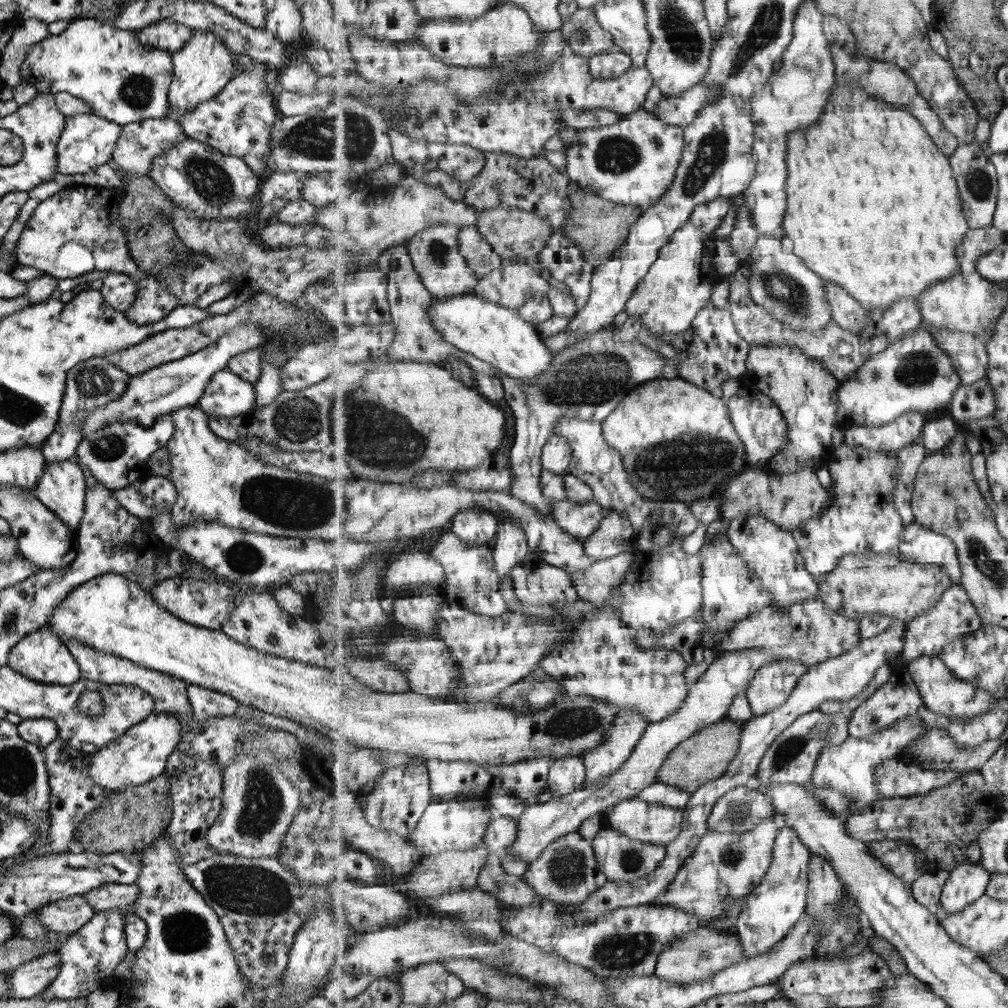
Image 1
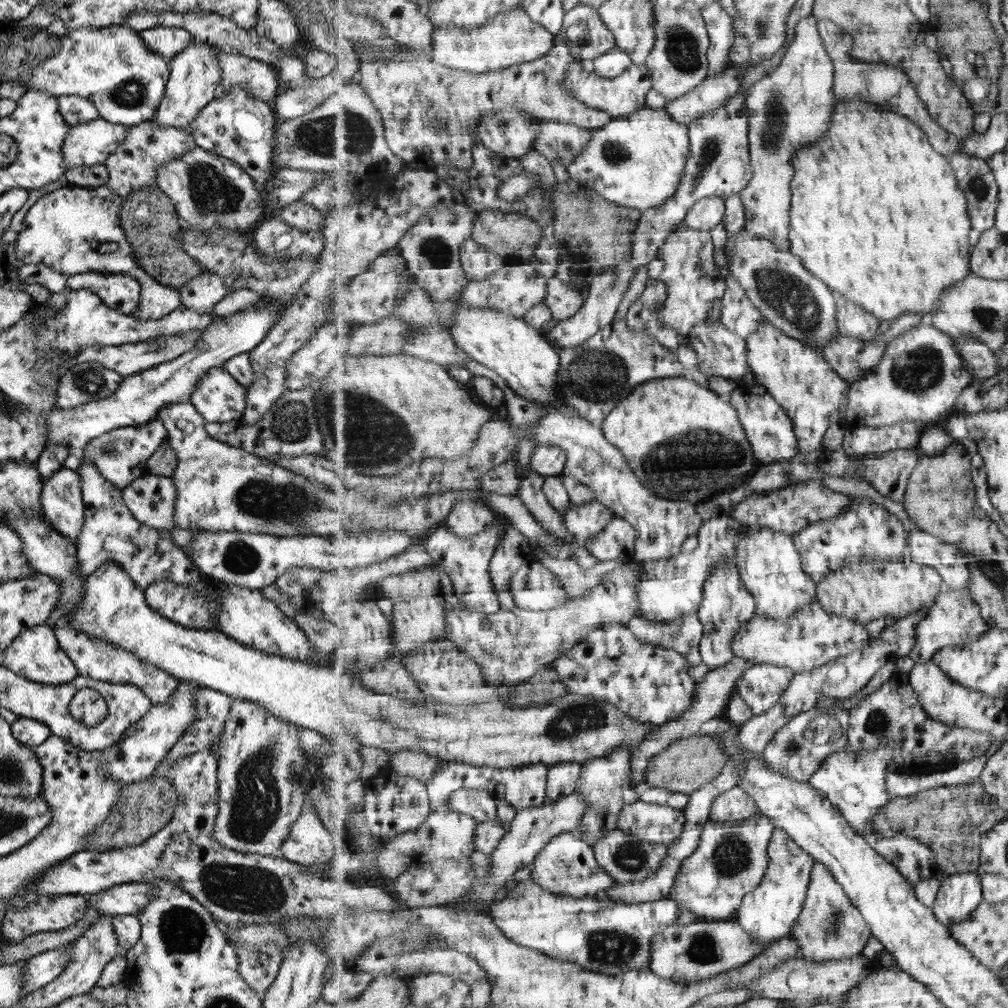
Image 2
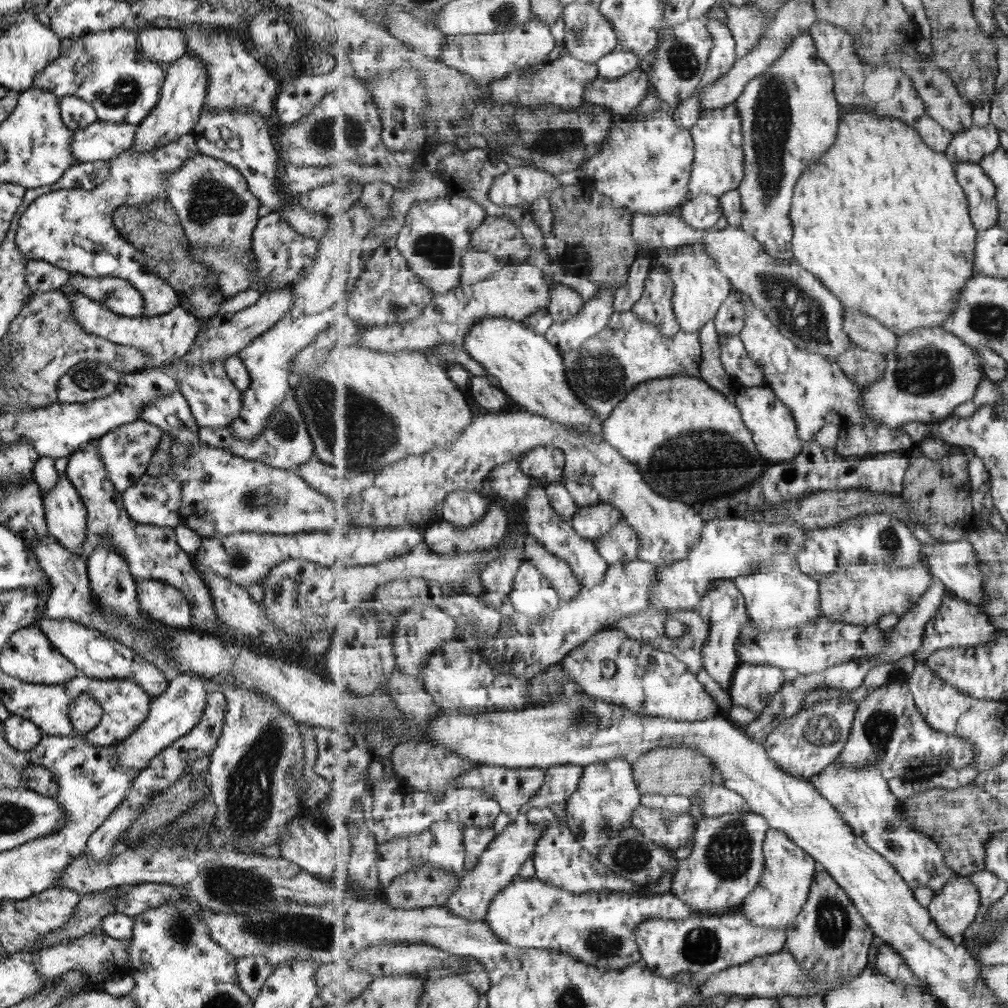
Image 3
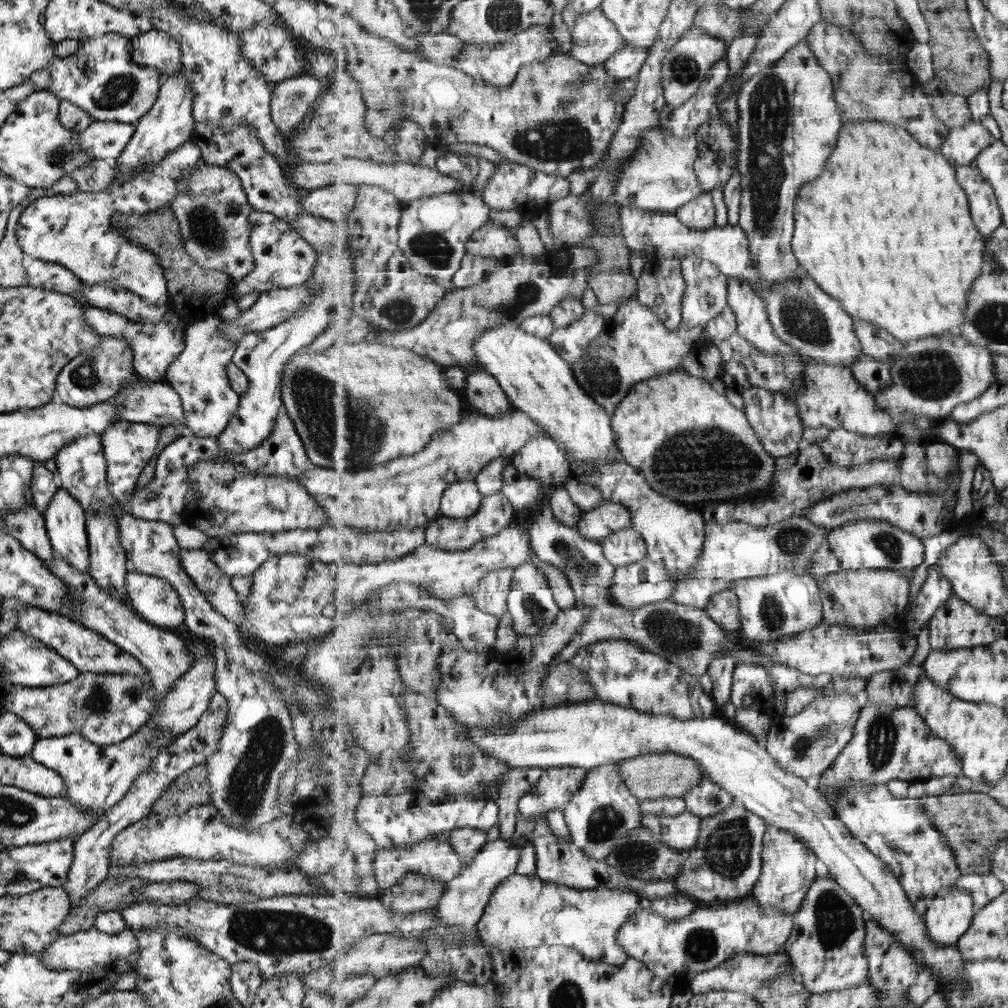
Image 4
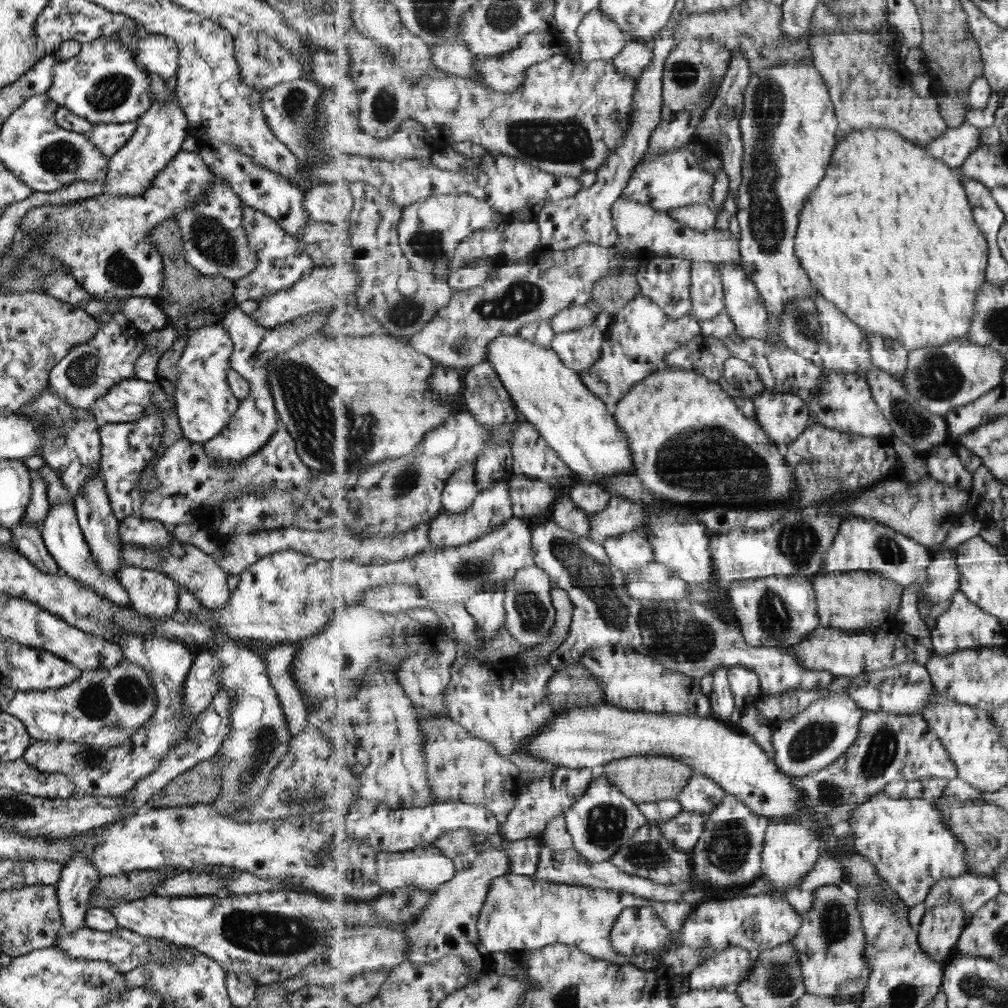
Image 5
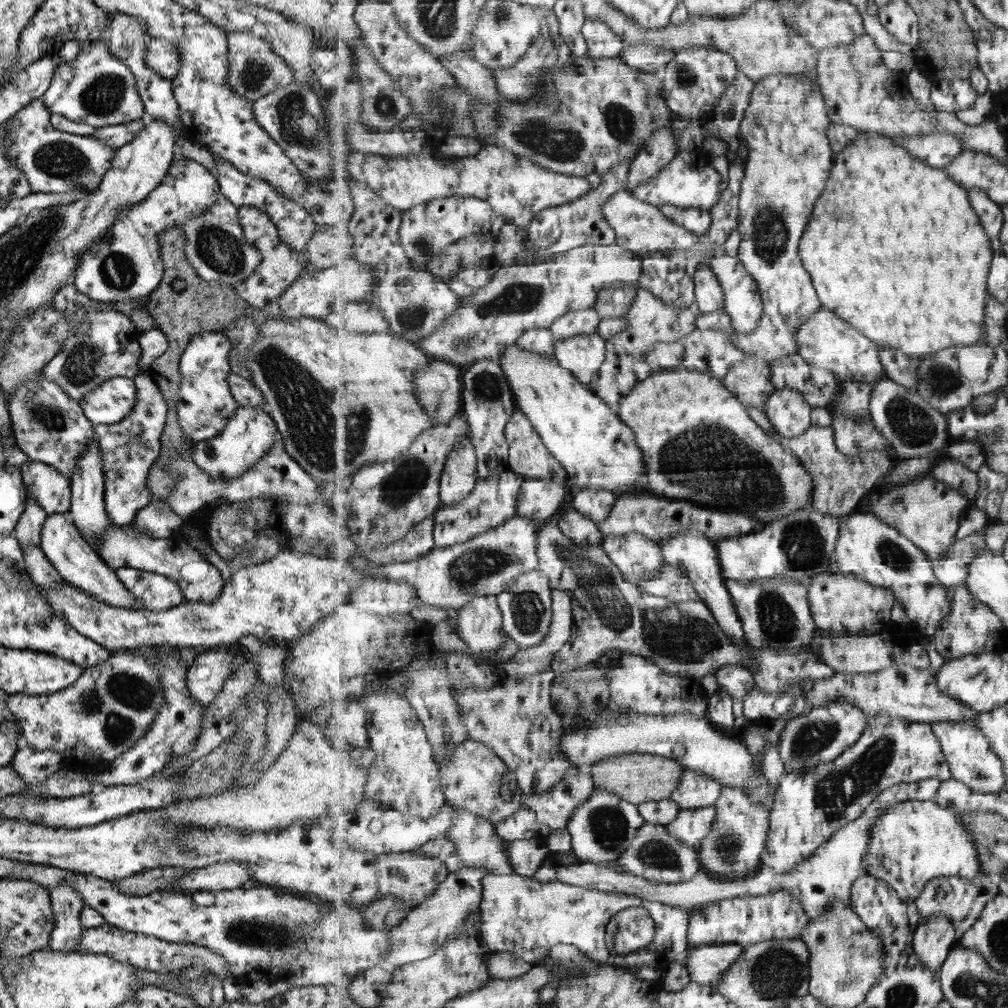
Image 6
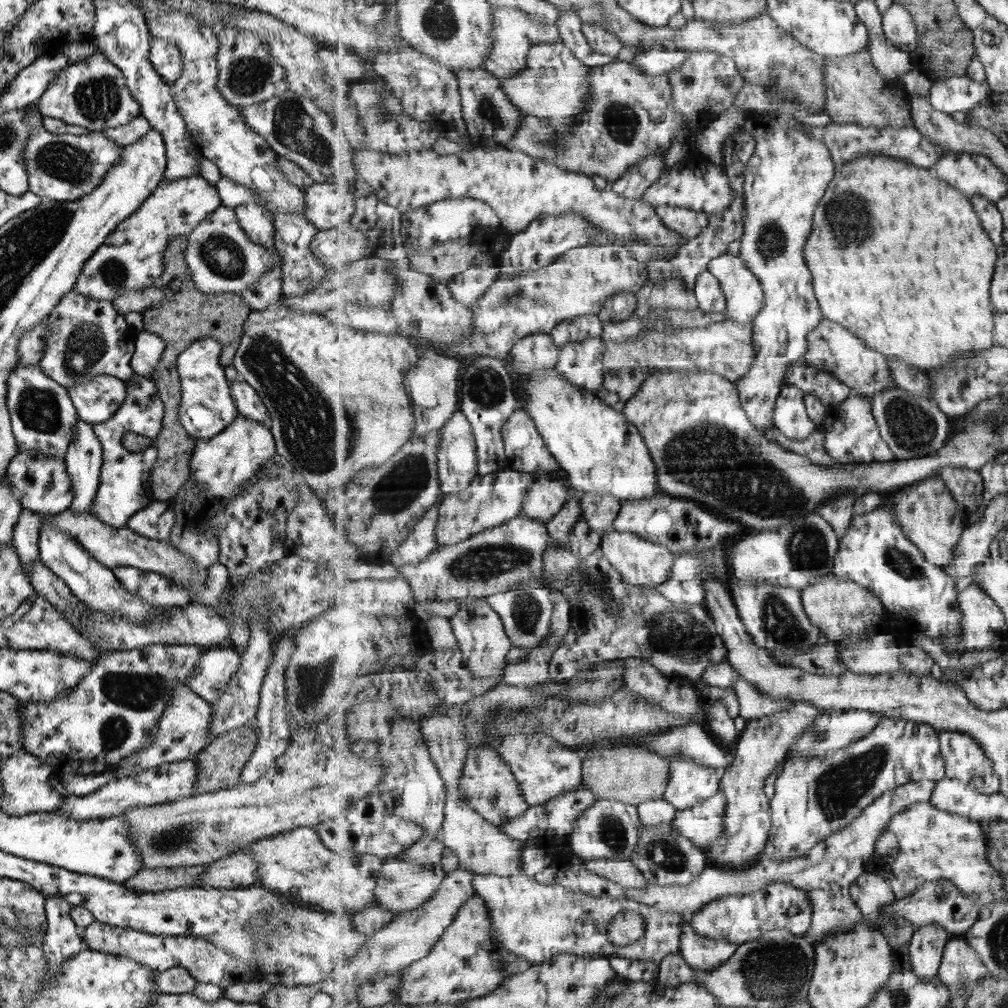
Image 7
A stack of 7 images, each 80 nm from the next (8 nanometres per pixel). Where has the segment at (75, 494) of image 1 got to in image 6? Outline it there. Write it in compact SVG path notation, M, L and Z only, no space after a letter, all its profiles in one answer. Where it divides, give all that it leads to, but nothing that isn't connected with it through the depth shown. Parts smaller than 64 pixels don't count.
M67 511L54 512L45 517L37 545L62 580L71 586L113 608L136 608L136 602L132 599L130 592L119 582L113 569L97 556L87 540L81 536L74 523L69 520Z

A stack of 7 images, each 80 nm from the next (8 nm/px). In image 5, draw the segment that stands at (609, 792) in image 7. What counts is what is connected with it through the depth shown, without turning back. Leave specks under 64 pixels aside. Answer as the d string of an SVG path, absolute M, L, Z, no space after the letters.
M634 756L604 764L598 774L604 774L625 796L635 804L657 800L675 800L694 776L695 770L686 761L665 756Z

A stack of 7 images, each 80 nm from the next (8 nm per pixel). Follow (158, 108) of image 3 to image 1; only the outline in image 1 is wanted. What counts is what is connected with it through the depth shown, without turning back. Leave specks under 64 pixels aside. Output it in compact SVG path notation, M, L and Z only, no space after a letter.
M193 29L189 40L170 57L172 62L172 79L167 91L168 111L166 116L177 121L184 112L189 112L204 100L209 100L209 98L215 96L229 82L233 72L235 72L234 55L225 48L218 36L214 36L210 32L203 32L202 30Z

